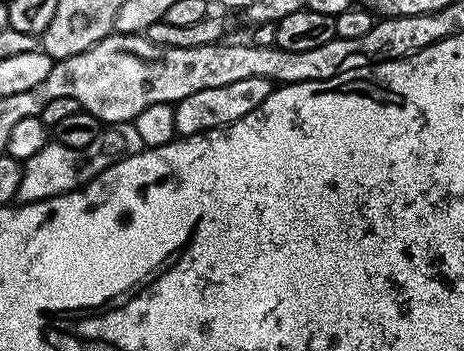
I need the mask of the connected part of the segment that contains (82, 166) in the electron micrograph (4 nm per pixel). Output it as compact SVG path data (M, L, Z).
M114 123L103 128L98 138L87 149L73 149L57 143L47 143L40 151L36 151L36 155L24 162L17 200L22 203L43 201L69 193L71 189L80 189L96 175L103 173L109 165L141 153L143 148L140 131L136 131L133 123Z

